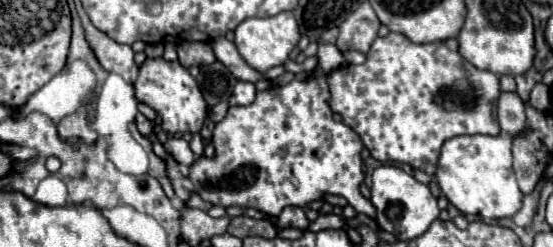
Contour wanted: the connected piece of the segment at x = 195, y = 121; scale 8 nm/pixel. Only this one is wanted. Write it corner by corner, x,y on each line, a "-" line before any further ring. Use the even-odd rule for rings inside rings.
147,59
141,67
139,67
139,75
137,81
133,83
135,87
135,97
143,103
147,103
149,107
153,107
159,117
163,117
161,127
167,133
189,133
195,135
201,131
205,117
207,117
207,103
201,95
201,89
197,87
195,77
181,67
177,61
165,61
165,59

